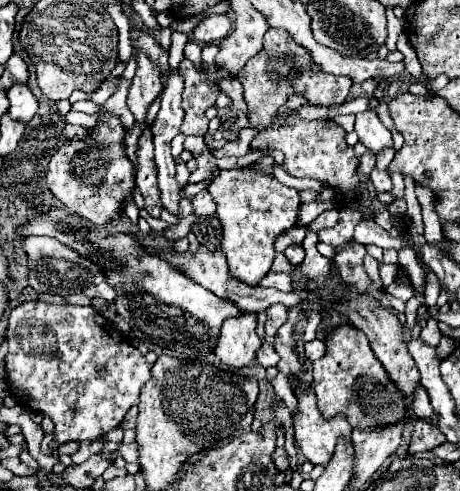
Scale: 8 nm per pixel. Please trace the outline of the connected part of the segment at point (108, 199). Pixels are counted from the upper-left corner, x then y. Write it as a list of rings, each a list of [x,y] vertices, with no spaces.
[[[101,112],[99,126],[91,130],[91,136],[85,140],[69,140],[49,162],[47,186],[49,190],[65,204],[69,212],[75,212],[95,226],[103,226],[109,220],[115,220],[121,206],[131,198],[135,188],[133,164],[123,152],[123,124],[117,116]]]

